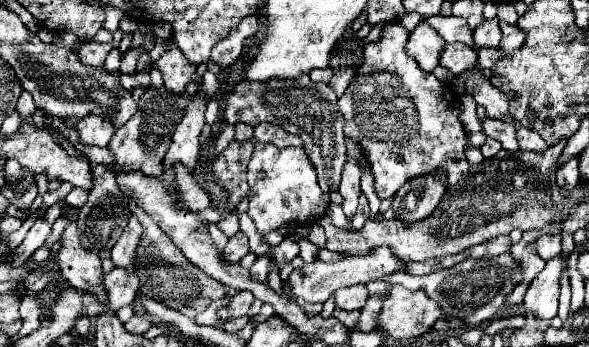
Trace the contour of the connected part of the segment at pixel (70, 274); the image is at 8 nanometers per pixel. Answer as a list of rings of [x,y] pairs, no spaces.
[[[68,221],[64,233],[62,233],[62,245],[56,253],[58,259],[58,269],[64,281],[68,281],[70,285],[78,285],[78,289],[102,289],[100,281],[102,281],[102,263],[100,257],[96,253],[86,251],[80,241],[78,241],[78,231],[76,231],[76,221]]]

